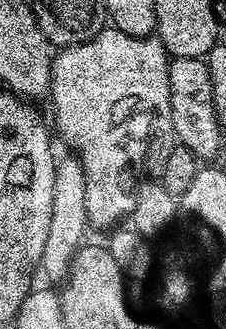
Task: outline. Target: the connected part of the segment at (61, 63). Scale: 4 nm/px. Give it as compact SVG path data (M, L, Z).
M112 28L100 30L98 34L91 40L87 40L83 44L75 44L58 49L53 55L53 67L51 68L51 84L49 85L48 97L53 98L53 118L57 121L57 130L61 133L61 138L66 142L65 146L70 151L77 147L77 144L83 146L83 134L99 134L99 130L103 130L105 134L105 124L109 124L111 120L117 118L107 118L113 116L113 112L127 112L127 110L149 110L151 112L151 120L141 118L137 120L135 116L129 120L129 128L135 128L137 124L137 132L141 136L147 134L147 128L151 134L157 132L157 136L149 136L149 140L159 142L165 140L165 152L159 152L155 146L149 152L149 168L151 168L151 176L159 176L163 172L163 167L167 165L167 156L171 156L175 144L167 144L167 138L175 138L173 125L171 124L171 108L167 108L167 102L171 102L171 92L169 91L169 63L171 55L165 51L164 44L161 39L156 36L140 38L139 36L127 36L127 32L119 32Z

